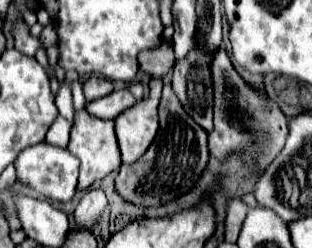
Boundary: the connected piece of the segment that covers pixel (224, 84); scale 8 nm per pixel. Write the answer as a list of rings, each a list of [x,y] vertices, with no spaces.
[[[224,49],[214,55],[212,63],[212,77],[214,77],[214,131],[208,135],[208,149],[214,157],[224,159],[228,151],[240,149],[246,157],[256,151],[262,151],[260,167],[268,167],[272,159],[282,151],[288,123],[284,113],[280,111],[278,103],[274,103],[268,95],[250,89],[238,71],[232,67]]]

